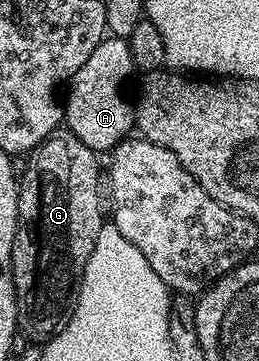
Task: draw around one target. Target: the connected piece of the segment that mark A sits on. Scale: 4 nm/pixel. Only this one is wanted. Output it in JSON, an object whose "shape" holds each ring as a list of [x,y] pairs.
{"shape":[[[104,37],[97,49],[89,53],[89,61],[85,61],[85,65],[81,65],[81,69],[77,69],[75,76],[69,80],[69,86],[66,88],[67,103],[65,99],[65,127],[75,134],[77,141],[85,141],[85,145],[89,145],[91,151],[110,153],[115,150],[118,143],[122,143],[136,130],[135,109],[129,95],[127,99],[127,82],[136,71],[130,42],[126,39]]]}

